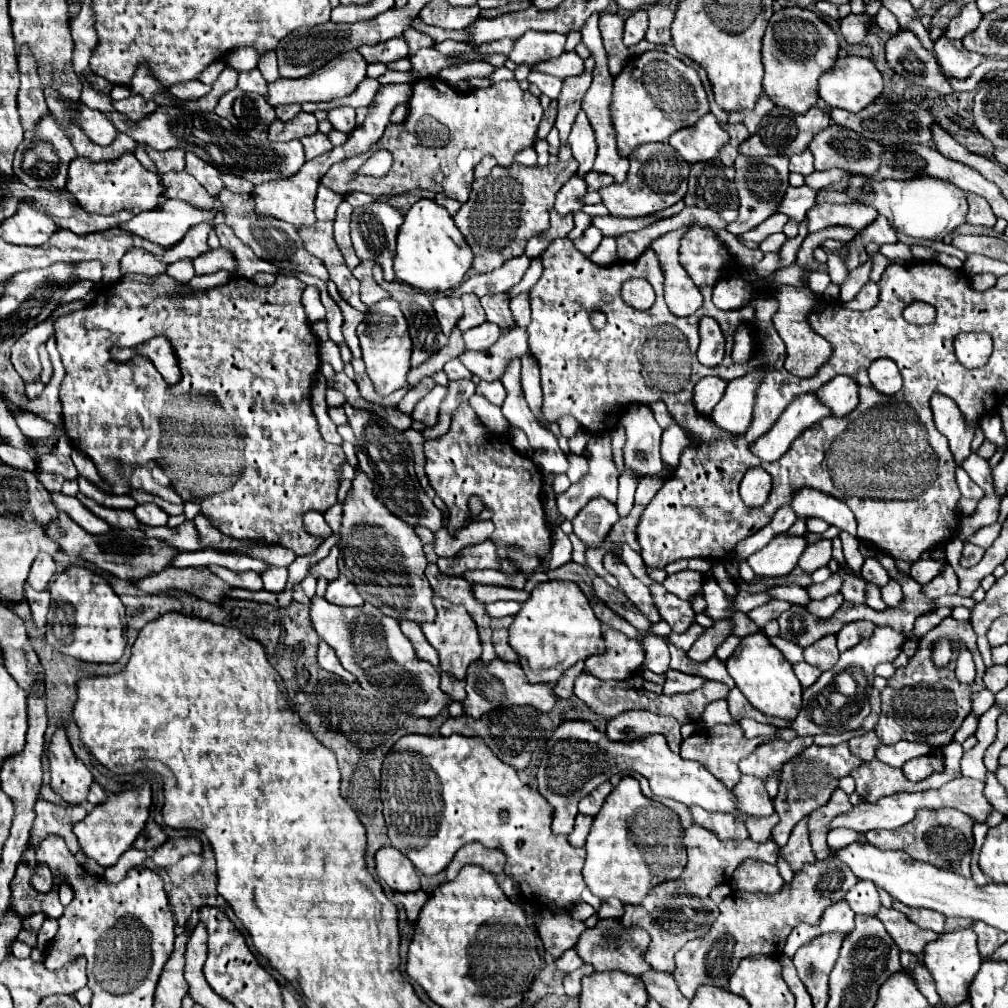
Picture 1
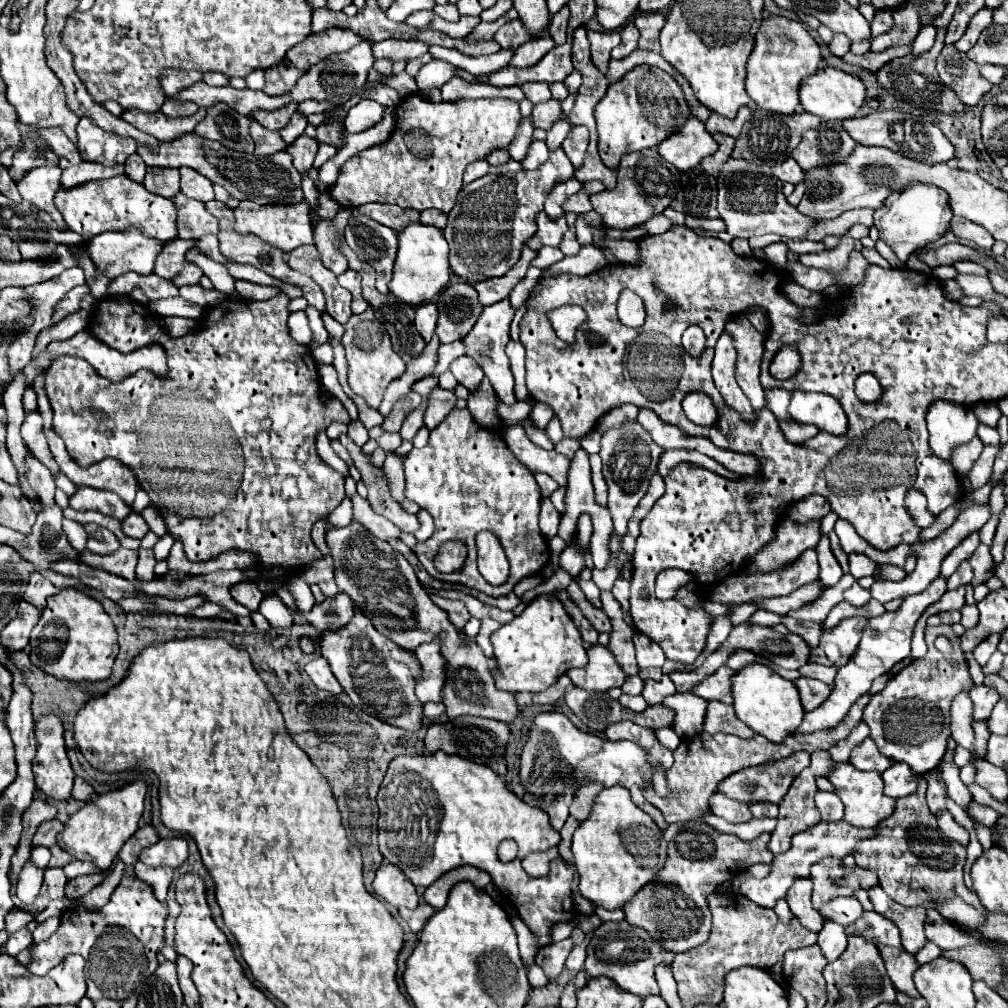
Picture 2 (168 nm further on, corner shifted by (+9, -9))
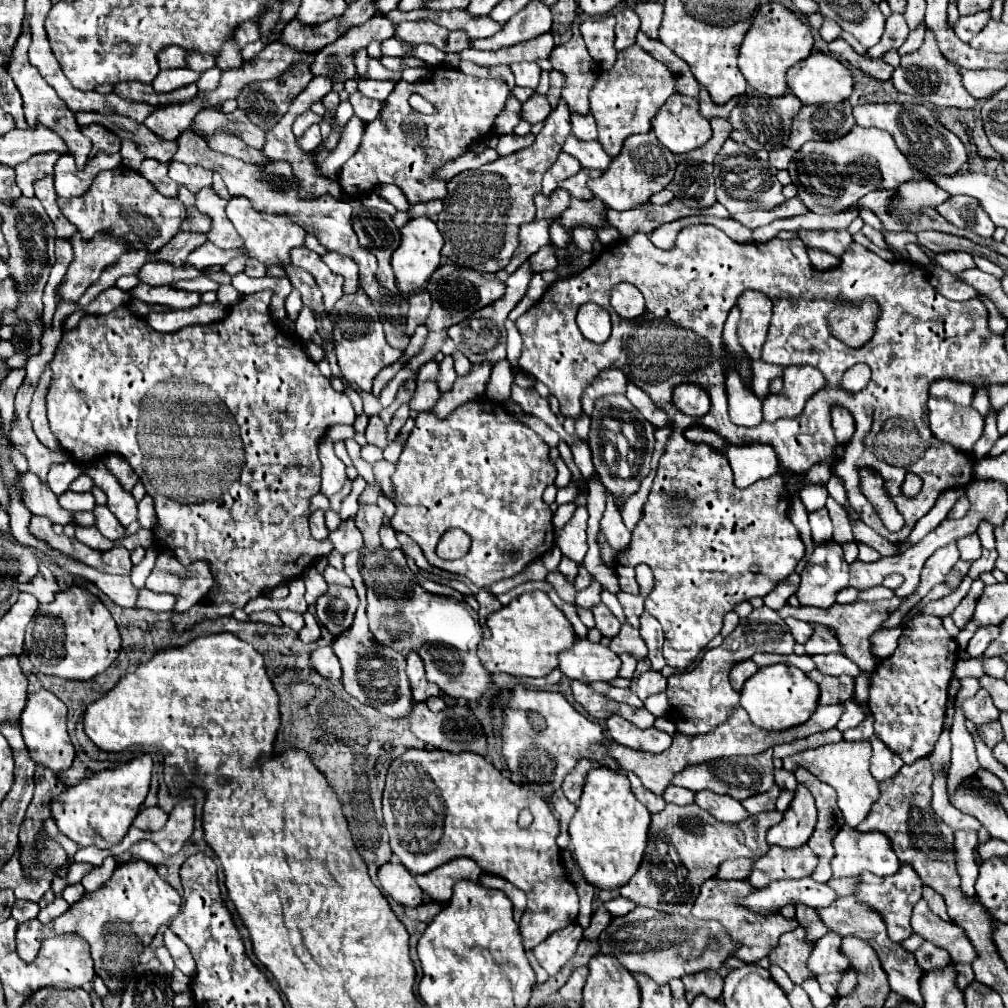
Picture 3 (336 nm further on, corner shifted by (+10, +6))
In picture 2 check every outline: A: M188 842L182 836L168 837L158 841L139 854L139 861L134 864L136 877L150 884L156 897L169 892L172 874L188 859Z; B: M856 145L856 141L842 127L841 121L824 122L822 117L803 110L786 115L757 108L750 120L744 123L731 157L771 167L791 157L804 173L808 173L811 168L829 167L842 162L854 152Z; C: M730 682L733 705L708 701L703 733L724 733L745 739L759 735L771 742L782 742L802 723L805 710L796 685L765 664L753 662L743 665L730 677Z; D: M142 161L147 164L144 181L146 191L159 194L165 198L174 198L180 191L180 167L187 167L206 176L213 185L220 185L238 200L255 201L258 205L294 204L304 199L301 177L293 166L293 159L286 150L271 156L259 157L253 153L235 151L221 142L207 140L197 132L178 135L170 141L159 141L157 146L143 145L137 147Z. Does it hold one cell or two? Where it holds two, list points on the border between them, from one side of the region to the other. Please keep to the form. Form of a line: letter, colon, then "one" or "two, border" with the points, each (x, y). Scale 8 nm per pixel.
A: two, border (139, 861), (153, 867), (168, 866), (172, 868)
B: two, border (824, 122), (819, 127), (808, 129), (801, 136), (797, 146), (791, 152), (791, 156)
C: two, border (733, 705), (732, 708), (735, 714), (757, 734)
D: two, border (147, 166), (158, 165), (178, 169)

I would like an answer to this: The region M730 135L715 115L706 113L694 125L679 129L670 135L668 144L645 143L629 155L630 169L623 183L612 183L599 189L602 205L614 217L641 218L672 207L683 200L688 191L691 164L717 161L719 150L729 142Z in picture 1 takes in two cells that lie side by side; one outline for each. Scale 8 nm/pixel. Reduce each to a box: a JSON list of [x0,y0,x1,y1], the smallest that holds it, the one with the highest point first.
[[668,113,730,162],[599,143,691,218]]

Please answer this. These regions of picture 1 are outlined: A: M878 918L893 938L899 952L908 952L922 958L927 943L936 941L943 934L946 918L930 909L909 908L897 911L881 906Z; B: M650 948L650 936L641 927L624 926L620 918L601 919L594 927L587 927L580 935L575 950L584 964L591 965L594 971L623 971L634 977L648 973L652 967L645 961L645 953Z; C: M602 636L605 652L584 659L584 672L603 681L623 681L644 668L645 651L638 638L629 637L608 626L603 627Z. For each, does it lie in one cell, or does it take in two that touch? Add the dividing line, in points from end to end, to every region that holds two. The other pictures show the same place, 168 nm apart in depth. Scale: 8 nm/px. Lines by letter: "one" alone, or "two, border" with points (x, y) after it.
A: two, border (900, 912), (912, 922), (932, 930), (937, 935)
B: one
C: one

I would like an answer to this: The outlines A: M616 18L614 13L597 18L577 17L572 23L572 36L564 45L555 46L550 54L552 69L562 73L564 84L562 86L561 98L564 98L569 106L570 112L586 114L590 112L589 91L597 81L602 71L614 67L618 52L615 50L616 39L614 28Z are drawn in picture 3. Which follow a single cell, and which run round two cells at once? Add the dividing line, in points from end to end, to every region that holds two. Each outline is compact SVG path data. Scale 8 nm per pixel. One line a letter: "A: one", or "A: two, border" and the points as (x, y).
A: two, border (581, 19), (579, 30), (585, 46), (591, 59), (602, 70)

